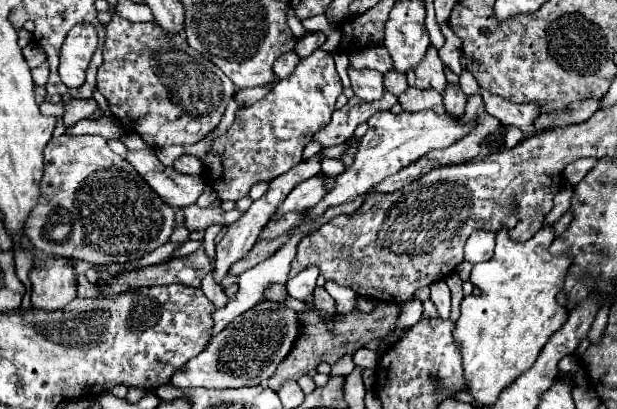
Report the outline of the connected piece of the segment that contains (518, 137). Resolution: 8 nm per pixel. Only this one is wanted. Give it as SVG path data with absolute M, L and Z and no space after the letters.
M508 125L508 139L504 141L504 147L506 147L506 149L512 149L512 147L516 147L516 145L522 143L522 141L524 141L524 133L522 133L520 129Z

